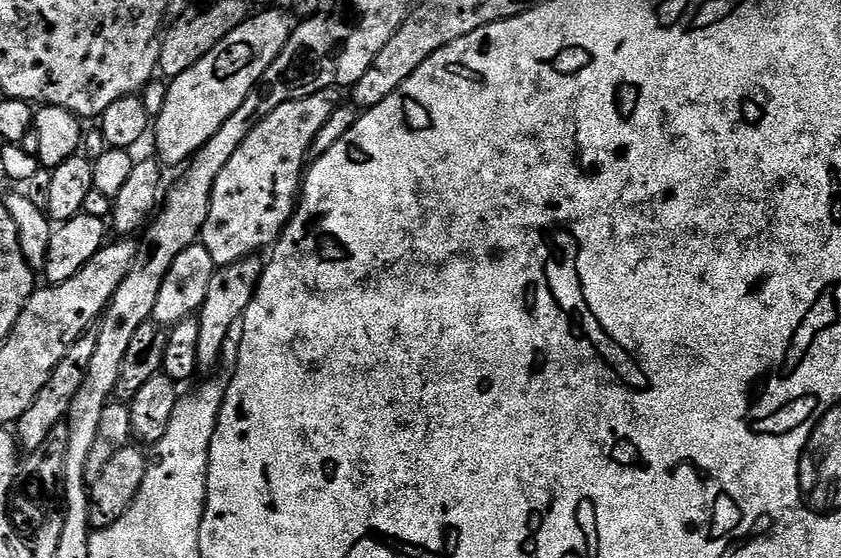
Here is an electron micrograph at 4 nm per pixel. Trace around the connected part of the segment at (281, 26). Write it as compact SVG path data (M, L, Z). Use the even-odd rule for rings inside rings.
M260 10L255 13L257 16L249 15L241 20L238 27L230 30L230 34L226 34L226 38L210 50L210 54L194 62L190 70L171 77L165 105L154 118L152 126L155 155L161 165L187 165L197 150L218 134L222 122L226 122L226 118L230 118L230 114L234 114L234 110L238 110L238 106L242 106L242 102L254 91L294 27L293 21L283 11L272 11Z

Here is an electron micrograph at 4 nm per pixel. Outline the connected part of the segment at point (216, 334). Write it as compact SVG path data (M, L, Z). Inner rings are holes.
M259 255L247 256L233 264L217 267L214 278L210 278L210 290L206 290L206 302L198 313L200 325L198 326L198 362L201 373L211 373L217 363L221 363L224 355L224 343L228 341L230 326L242 319L246 306L256 293L258 282L264 273L265 261Z

